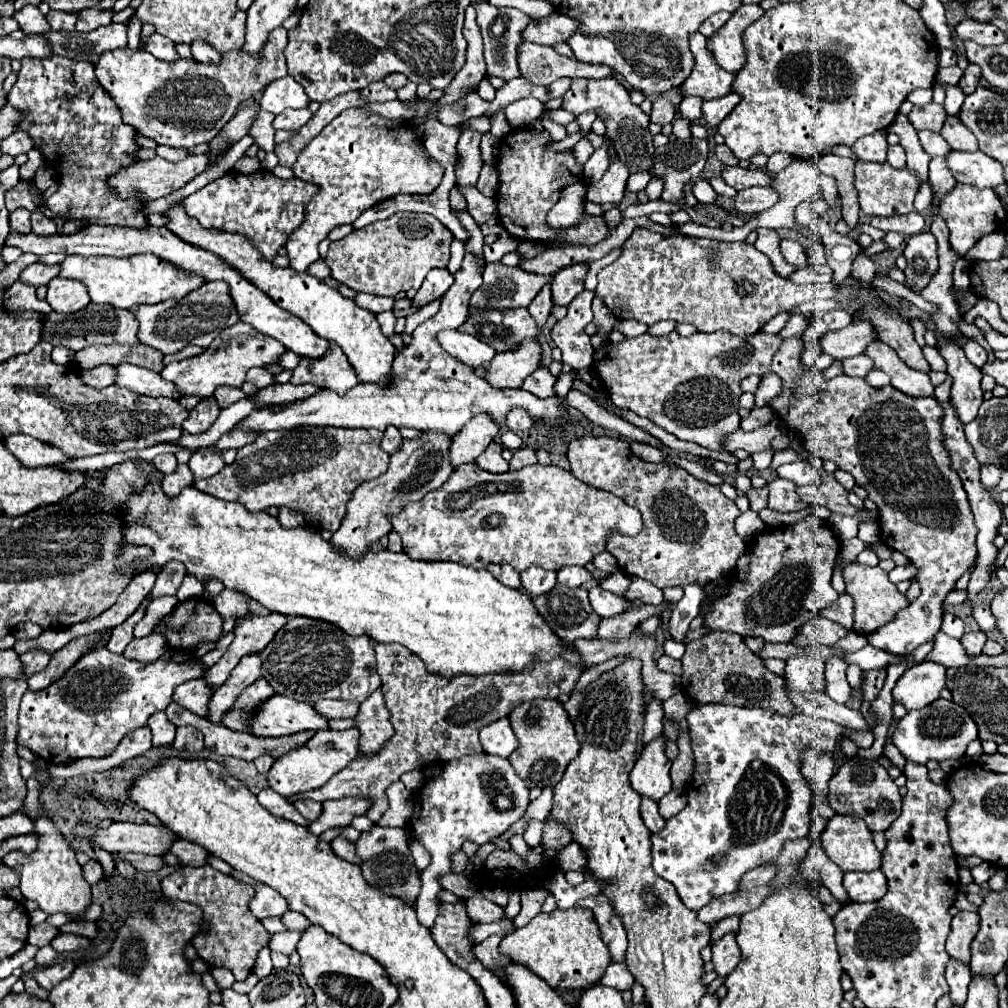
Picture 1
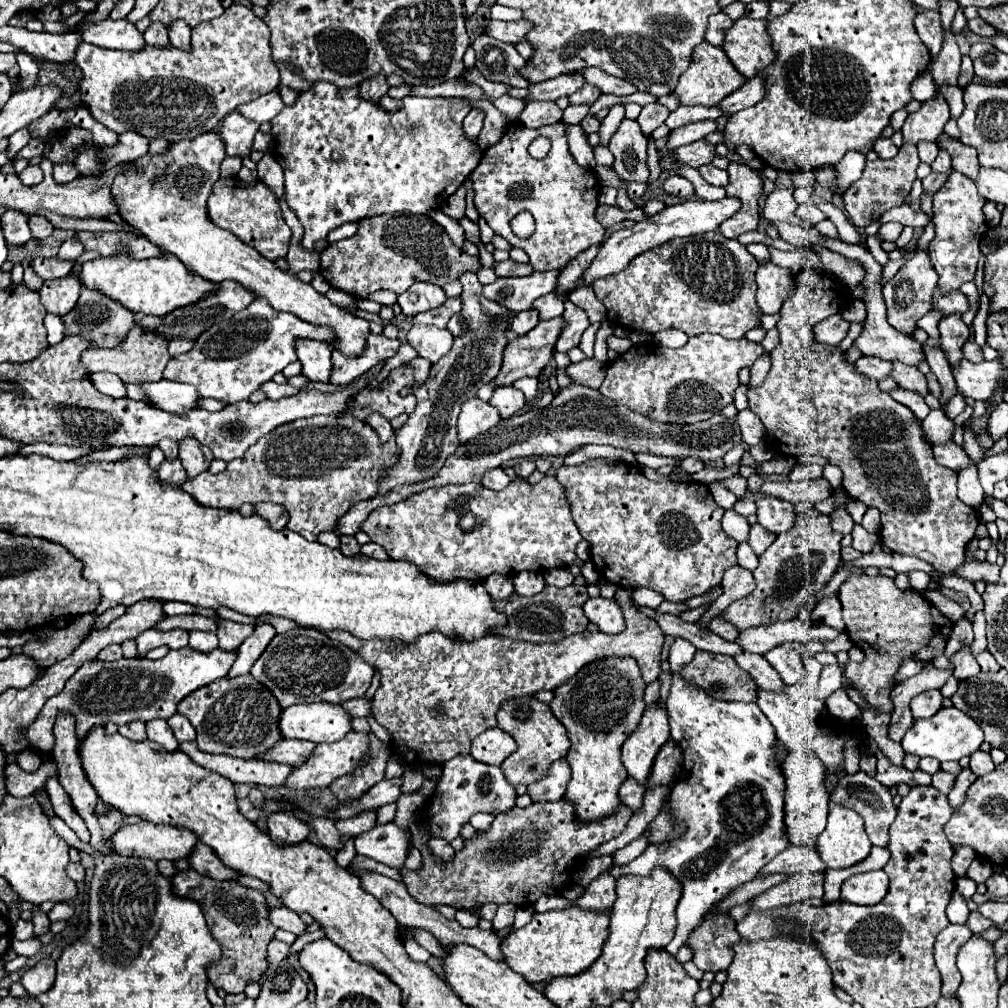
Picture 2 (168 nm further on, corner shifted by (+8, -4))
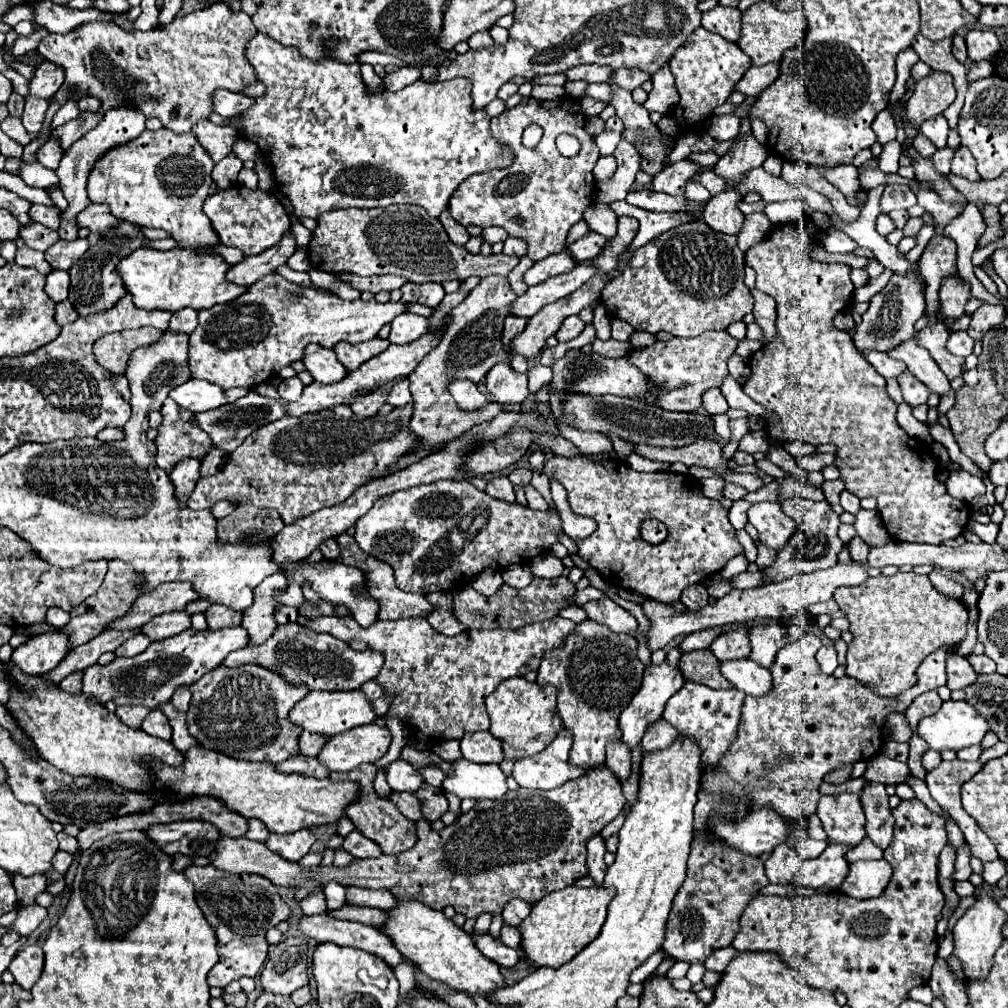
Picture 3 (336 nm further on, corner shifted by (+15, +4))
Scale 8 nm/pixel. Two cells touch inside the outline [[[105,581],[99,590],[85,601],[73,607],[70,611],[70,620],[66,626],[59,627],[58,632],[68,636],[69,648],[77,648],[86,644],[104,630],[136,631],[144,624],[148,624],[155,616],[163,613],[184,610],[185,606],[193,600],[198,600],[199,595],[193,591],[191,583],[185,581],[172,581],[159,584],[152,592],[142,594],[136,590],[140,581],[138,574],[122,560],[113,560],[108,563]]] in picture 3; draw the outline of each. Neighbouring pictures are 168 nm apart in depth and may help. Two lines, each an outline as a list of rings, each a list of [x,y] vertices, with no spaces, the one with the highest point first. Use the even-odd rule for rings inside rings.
[[[113,560],[108,563],[107,575],[105,581],[101,584],[99,590],[92,596],[87,597],[85,601],[73,607],[70,611],[70,620],[66,626],[59,627],[58,632],[65,633],[68,636],[69,648],[77,648],[86,644],[95,636],[100,635],[112,620],[127,614],[132,608],[135,600],[140,596],[140,592],[136,590],[136,585],[140,581],[138,574],[125,564],[122,560]]]
[[[172,581],[159,584],[152,592],[140,593],[127,614],[112,620],[104,630],[136,631],[148,624],[155,616],[184,610],[185,606],[199,595],[193,591],[191,583]]]

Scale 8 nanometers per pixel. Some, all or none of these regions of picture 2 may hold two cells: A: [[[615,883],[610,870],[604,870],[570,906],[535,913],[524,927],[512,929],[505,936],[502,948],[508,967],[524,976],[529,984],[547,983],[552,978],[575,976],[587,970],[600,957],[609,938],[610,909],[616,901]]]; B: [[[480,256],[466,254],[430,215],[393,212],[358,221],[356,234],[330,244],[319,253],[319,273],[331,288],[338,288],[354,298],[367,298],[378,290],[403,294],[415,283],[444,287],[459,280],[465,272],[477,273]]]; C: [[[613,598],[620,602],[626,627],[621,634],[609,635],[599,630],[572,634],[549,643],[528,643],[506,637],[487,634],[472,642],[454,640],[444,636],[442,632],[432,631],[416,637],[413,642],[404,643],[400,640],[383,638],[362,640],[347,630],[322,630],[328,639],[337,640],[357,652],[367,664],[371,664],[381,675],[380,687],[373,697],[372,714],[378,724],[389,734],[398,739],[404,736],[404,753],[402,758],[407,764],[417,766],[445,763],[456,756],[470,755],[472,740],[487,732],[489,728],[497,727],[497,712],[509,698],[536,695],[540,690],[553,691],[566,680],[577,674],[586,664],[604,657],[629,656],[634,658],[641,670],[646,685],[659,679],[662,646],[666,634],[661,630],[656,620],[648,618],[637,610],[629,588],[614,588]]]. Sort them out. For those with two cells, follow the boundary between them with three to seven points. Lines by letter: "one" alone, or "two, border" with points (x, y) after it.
A: two, border (574, 903), (598, 911), (609, 910)
B: one
C: one

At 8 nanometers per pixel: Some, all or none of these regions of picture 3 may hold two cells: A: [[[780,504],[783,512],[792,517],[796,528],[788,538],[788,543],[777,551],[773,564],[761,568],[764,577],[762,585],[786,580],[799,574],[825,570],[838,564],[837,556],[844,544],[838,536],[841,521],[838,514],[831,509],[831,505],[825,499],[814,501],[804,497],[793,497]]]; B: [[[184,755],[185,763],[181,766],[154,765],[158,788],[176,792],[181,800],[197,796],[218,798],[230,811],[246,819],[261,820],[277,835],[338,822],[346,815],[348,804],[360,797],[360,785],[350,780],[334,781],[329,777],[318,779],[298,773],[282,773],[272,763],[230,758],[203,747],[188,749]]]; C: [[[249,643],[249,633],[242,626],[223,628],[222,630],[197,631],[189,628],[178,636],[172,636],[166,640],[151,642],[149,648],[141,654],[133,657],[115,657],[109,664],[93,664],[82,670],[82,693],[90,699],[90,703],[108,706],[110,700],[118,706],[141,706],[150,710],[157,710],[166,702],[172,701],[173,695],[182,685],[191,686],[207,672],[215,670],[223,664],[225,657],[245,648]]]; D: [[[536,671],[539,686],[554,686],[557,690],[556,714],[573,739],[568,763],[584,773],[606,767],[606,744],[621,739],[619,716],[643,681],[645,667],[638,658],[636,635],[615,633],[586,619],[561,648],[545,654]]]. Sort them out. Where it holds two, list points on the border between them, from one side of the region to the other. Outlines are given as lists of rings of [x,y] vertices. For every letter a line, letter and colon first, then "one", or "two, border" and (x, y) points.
A: one
B: one
C: one
D: one

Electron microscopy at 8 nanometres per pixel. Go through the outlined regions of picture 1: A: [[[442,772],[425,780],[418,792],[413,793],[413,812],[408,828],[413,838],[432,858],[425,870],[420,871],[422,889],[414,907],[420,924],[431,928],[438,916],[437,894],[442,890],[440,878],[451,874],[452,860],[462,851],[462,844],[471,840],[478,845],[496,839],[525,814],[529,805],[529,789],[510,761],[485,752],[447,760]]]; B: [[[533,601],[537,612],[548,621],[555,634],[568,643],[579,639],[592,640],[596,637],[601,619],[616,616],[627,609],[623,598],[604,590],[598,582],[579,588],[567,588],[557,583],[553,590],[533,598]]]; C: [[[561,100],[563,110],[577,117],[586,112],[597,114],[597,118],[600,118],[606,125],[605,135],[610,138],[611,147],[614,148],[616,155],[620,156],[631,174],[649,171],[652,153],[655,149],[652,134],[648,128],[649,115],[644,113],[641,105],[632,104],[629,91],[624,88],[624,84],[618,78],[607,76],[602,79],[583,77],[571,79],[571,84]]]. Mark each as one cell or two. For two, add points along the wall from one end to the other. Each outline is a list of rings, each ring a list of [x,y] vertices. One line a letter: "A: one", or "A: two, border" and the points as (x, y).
A: one
B: two, border (588, 586), (587, 596), (589, 603), (601, 618)
C: one

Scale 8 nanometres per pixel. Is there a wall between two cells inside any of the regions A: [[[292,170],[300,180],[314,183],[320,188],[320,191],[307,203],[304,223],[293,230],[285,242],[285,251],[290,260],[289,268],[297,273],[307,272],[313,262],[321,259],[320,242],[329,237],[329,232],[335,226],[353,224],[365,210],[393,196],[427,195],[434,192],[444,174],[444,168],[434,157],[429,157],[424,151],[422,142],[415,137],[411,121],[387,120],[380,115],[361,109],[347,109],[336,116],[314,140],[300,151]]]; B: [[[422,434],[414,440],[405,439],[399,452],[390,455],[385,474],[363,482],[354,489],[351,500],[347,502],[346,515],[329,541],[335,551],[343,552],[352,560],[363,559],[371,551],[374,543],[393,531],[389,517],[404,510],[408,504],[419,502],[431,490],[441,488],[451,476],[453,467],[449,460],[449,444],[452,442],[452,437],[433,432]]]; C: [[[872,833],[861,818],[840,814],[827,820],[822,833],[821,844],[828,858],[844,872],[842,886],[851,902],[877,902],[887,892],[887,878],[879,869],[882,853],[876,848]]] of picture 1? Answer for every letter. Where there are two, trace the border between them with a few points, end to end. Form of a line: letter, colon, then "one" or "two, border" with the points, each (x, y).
A: one
B: one
C: two, border (878, 869), (861, 871), (844, 873)

